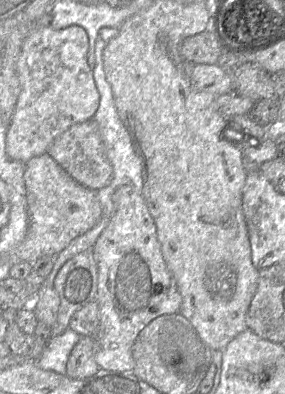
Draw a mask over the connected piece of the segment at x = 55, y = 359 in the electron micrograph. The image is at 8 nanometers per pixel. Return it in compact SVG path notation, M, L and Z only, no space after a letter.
M69 327L61 334L52 337L47 345L35 357L37 365L44 369L66 374L66 364L70 353L82 336Z

